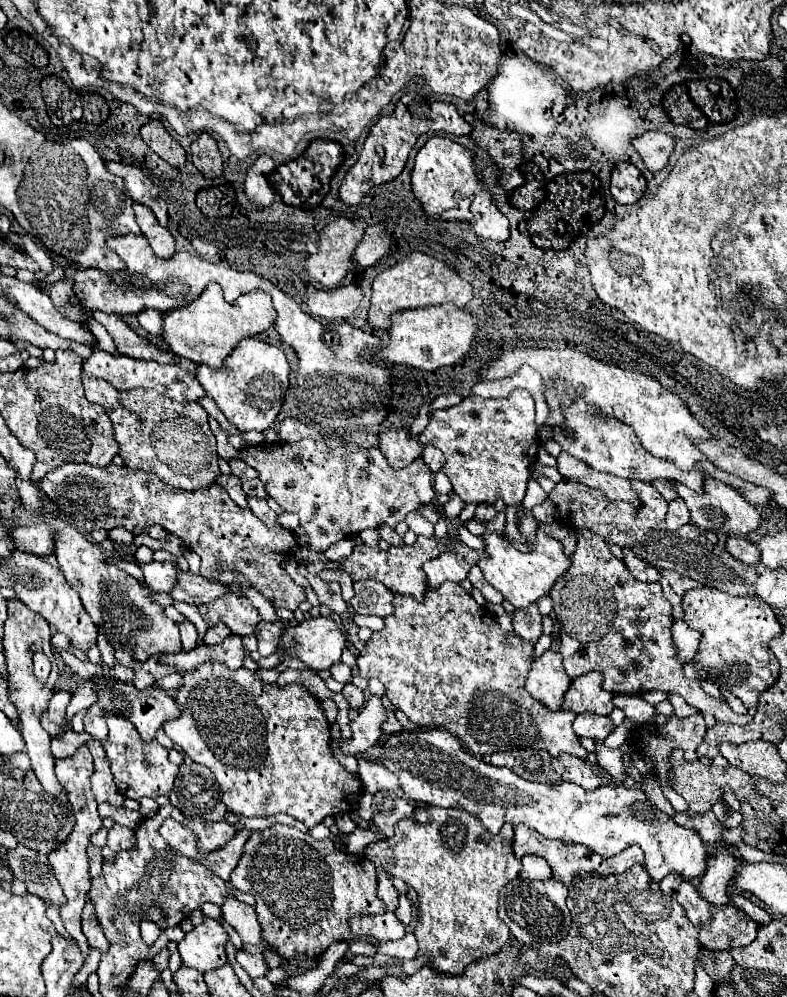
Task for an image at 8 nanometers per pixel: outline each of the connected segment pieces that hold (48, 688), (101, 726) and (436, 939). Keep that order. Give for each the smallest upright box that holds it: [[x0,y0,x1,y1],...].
[[3,601,65,793],[85,714,107,741],[363,807,521,975]]

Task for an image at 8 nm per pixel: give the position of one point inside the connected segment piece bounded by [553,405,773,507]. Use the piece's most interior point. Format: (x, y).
(609, 446)

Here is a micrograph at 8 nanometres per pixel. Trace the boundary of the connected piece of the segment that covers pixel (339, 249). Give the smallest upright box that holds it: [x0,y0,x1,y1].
[305,217,367,289]

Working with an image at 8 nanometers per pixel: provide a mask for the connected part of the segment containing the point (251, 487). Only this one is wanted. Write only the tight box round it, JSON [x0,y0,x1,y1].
[243,481,269,499]

